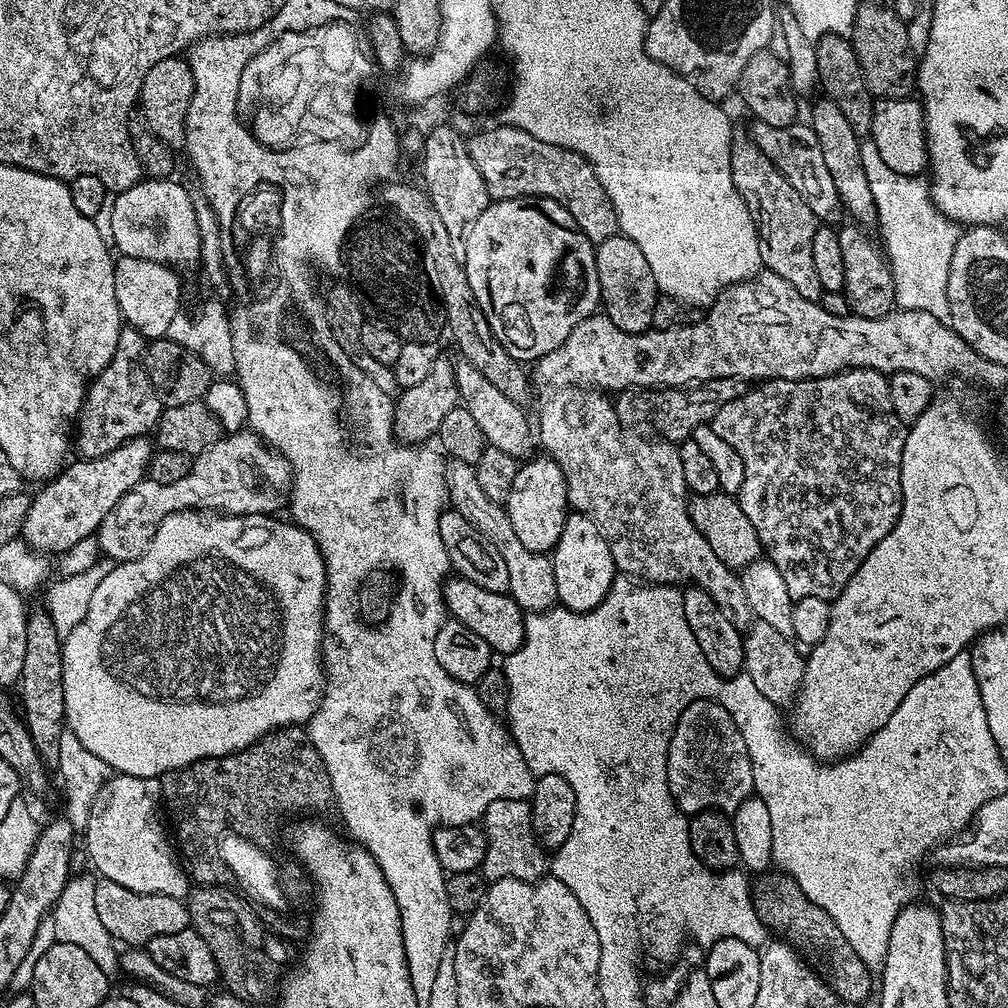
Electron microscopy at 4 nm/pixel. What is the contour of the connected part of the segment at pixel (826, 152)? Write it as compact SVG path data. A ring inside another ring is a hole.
M826 98L813 99L812 120L810 127L818 138L818 146L822 146L822 162L826 162L826 170L830 170L830 179L840 195L840 202L845 213L848 212L853 221L861 226L876 224L876 210L874 208L874 194L870 194L870 182L866 182L866 170L862 170L862 158L860 157L861 137L846 122L846 114L834 106Z

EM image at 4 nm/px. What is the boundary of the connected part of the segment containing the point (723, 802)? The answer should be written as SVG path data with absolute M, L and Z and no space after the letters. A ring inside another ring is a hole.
M695 700L690 702L690 706L686 706L686 710L682 710L682 714L678 718L676 728L672 731L672 741L668 747L668 785L672 787L672 796L676 799L677 808L685 814L695 814L709 810L719 810L725 814L732 814L745 799L753 795L753 782L754 774L750 766L750 750L746 750L746 741L742 738L742 734L738 730L738 726L731 714L716 700Z

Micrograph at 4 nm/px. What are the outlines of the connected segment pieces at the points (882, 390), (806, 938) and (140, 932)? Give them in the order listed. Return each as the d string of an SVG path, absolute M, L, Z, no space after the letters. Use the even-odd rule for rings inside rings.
M847 368L844 372L833 372L826 376L811 376L808 380L769 380L753 387L753 390L745 390L738 398L726 402L716 415L712 417L710 423L718 438L722 442L730 442L742 458L744 467L744 477L742 486L738 493L740 509L750 518L750 526L760 539L761 549L766 553L767 559L778 568L778 573L782 574L783 581L794 601L802 598L822 598L829 602L835 600L838 594L850 582L850 578L862 566L862 562L894 530L894 526L900 517L902 510L902 482L900 481L900 471L902 470L902 450L906 437L906 426L894 414L894 405L890 403L890 386L888 376L883 372L876 372L872 368Z
M775 874L776 876L765 875L757 879L754 884L754 903L758 918L764 923L765 928L776 932L777 937L783 938L797 950L809 948L812 952L817 952L820 956L828 956L832 963L832 976L840 983L838 996L841 1001L848 1004L860 1004L863 1000L868 1000L874 996L874 982L872 986L873 969L863 964L854 950L854 946L848 944L847 938L838 930L834 918L826 914L802 890L795 884L792 877L787 874ZM765 879L765 880L762 880ZM873 990L873 994L872 994Z
M97 879L95 905L103 926L113 940L124 946L147 946L158 934L178 934L190 927L188 906L183 899L162 893L138 893L107 879Z

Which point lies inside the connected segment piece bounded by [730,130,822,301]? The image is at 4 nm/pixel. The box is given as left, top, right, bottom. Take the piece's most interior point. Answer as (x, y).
(785, 223)

